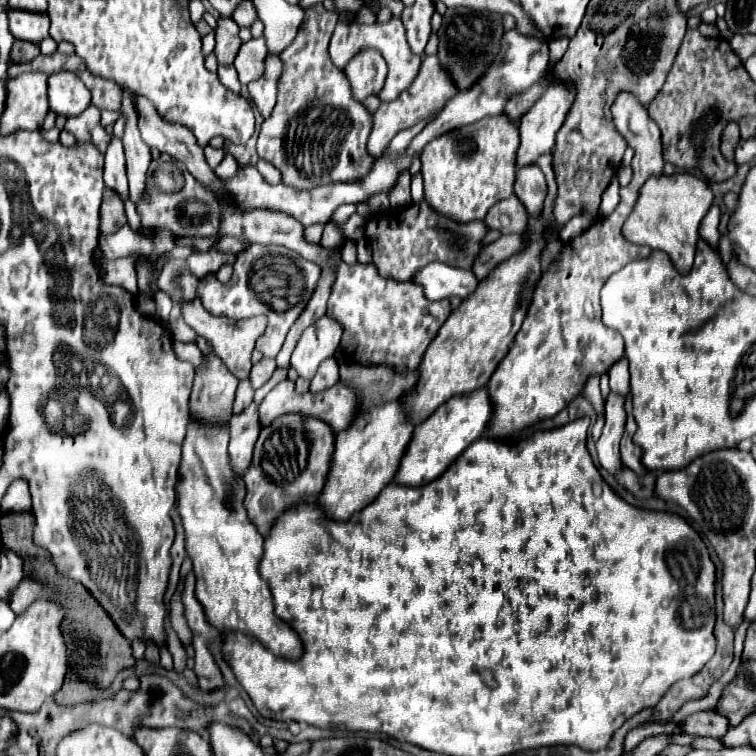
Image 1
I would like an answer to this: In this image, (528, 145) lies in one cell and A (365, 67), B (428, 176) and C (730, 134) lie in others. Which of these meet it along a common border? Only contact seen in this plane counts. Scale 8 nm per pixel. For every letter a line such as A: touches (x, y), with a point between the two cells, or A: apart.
A: apart
B: touches (519, 145)
C: apart

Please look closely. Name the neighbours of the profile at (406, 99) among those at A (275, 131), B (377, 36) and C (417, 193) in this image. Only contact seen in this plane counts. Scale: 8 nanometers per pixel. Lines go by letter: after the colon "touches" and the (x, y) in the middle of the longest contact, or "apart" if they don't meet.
A: touches (367, 138)
B: touches (408, 85)
C: apart

